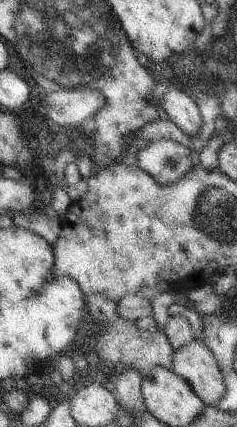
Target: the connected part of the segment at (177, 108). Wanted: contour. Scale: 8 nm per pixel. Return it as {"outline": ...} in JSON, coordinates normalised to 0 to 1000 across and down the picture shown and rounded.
{"outline":[[[717,201],[675,232],[675,246],[705,276],[738,288],[785,316],[835,316],[852,302],[852,269],[827,239],[793,218]]]}

